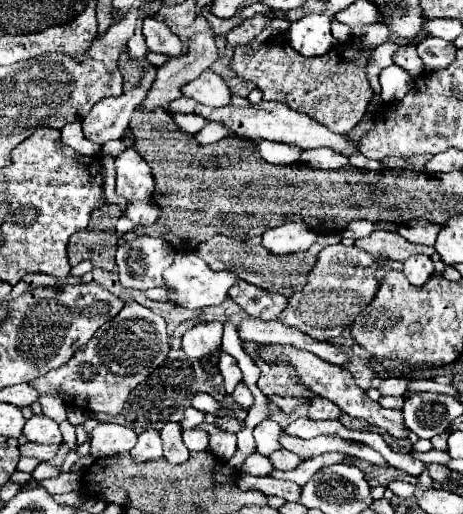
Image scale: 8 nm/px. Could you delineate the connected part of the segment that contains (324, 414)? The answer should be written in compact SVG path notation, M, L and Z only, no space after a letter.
M314 396L308 404L308 418L310 420L326 420L326 418L338 418L340 408L334 406L330 400L322 400L322 396Z

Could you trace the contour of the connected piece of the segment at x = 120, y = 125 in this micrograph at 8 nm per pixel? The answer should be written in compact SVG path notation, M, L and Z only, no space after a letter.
M150 68L144 72L140 80L140 88L132 92L124 92L118 98L102 98L92 106L88 116L82 120L84 136L96 144L104 144L114 138L124 138L130 118L136 110L136 106L142 104L146 98L146 92L150 90L150 84L154 82L156 68Z

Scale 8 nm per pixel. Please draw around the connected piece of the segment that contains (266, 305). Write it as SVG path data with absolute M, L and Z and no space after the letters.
M248 282L234 284L234 288L230 288L230 298L244 312L248 312L250 316L258 316L262 320L276 320L280 312L286 308L286 296Z

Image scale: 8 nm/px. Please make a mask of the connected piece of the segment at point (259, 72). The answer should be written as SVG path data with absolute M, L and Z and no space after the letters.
M270 38L260 44L252 56L250 44L234 46L234 56L230 60L230 68L252 82L256 88L264 92L264 100L284 102L292 110L304 112L318 120L320 124L328 126L332 132L348 134L364 116L374 90L366 80L366 68L372 56L370 48L354 48L348 44L336 44L322 56L306 58L296 52L286 40Z

